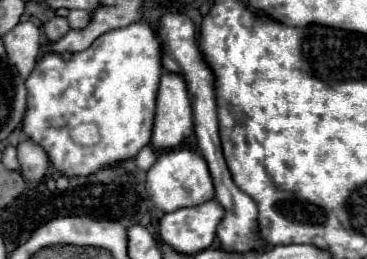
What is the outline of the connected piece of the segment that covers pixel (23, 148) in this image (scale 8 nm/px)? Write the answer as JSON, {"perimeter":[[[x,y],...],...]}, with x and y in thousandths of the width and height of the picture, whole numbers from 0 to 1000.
{"perimeter":[[[65,541],[44,571],[49,571],[49,625],[60,641],[65,695],[114,695],[131,649],[131,602],[114,579],[114,564],[104,564],[87,541]]]}

